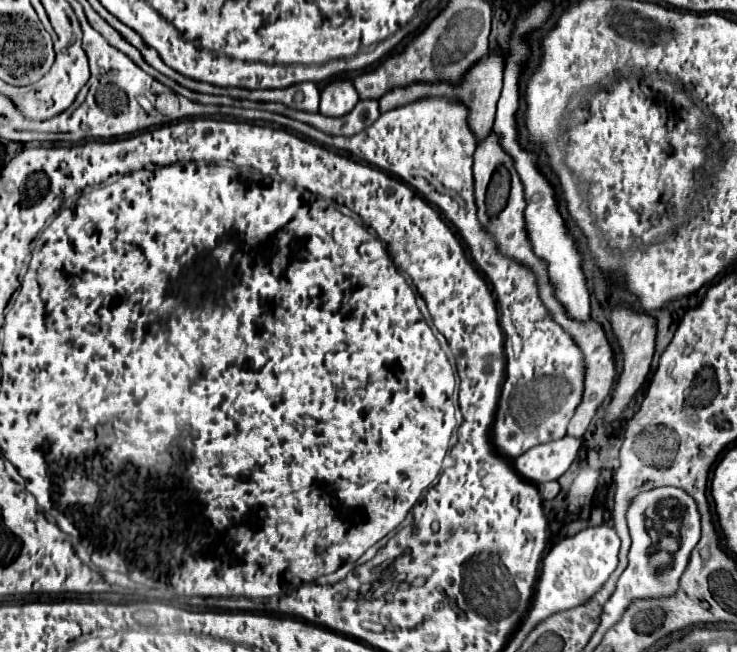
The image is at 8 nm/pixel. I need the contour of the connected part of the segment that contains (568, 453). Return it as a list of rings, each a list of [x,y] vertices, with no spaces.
[[[563,437],[559,441],[551,441],[545,445],[537,445],[525,451],[521,457],[513,461],[517,473],[531,483],[547,483],[559,479],[573,459],[577,457],[581,441],[575,437]]]

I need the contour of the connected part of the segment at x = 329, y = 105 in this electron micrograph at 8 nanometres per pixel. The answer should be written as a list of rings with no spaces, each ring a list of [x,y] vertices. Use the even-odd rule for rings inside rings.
[[[333,81],[327,83],[321,91],[321,107],[319,113],[325,117],[343,117],[345,113],[353,111],[353,105],[357,105],[359,95],[351,81]]]

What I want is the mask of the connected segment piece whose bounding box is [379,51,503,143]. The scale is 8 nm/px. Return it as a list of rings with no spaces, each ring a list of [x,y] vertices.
[[[491,53],[487,57],[483,57],[477,65],[471,67],[471,71],[465,75],[465,79],[461,81],[461,85],[447,85],[447,83],[413,83],[409,87],[401,87],[401,89],[393,89],[389,91],[385,97],[379,99],[379,111],[391,111],[397,109],[397,105],[405,105],[405,103],[413,103],[419,101],[421,97],[449,97],[449,101],[461,101],[461,105],[465,105],[469,109],[469,129],[473,129],[473,135],[477,137],[477,143],[481,143],[485,137],[489,137],[491,129],[493,129],[493,121],[495,121],[495,111],[497,111],[497,101],[499,101],[499,93],[503,87],[503,57],[501,53]]]

